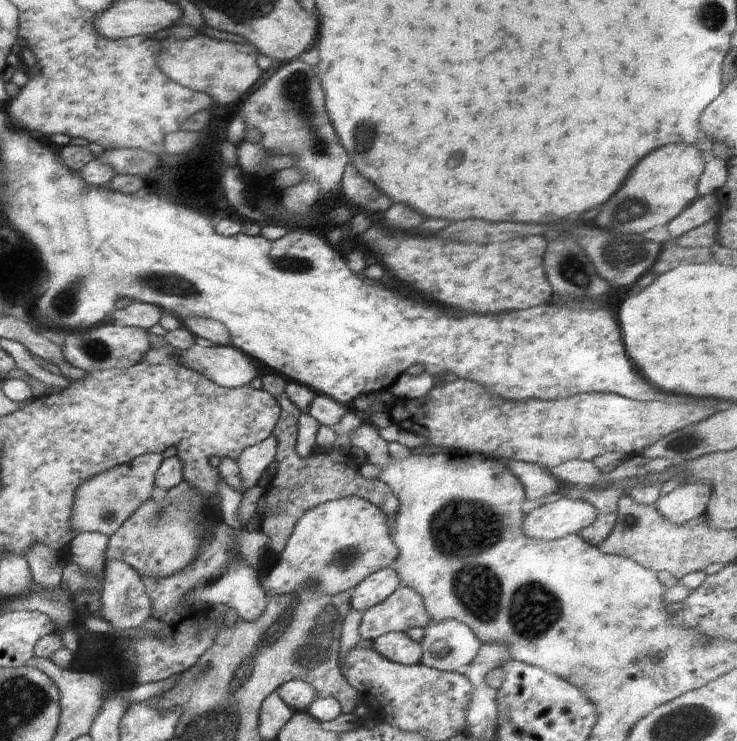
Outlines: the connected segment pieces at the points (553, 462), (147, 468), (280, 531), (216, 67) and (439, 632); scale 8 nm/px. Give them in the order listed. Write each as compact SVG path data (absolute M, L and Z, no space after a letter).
M457 377L446 384L436 384L423 396L414 400L395 398L387 409L393 423L402 430L409 428L425 437L428 446L441 446L466 453L478 453L494 459L510 459L554 468L563 462L580 459L592 461L605 452L622 452L629 458L643 454L646 448L663 436L685 426L700 422L716 412L714 408L693 402L670 403L635 401L614 393L585 392L560 400L510 400L492 398L493 394L472 379Z
M150 453L97 474L78 487L72 507L71 529L75 536L82 531L111 537L152 495L155 474L163 463L163 453Z
M266 374L262 378L263 389L273 395L281 406L278 422L273 428L272 435L277 440L278 461L276 474L272 476L266 493L267 514L262 518L260 529L271 539L270 552L263 556L260 569L266 570L276 562L279 554L284 550L288 538L296 526L297 520L311 508L320 506L328 501L335 501L344 497L358 497L385 512L389 523L399 509L399 500L392 489L382 481L366 480L358 473L358 466L352 461L349 450L331 450L326 454L317 451L310 458L301 458L296 453L296 433L298 417L301 415L297 406L291 403L284 387L288 380L282 375Z
M197 35L187 40L167 38L163 42L165 52L157 65L172 80L186 88L209 94L215 105L230 104L248 92L262 76L263 70L257 65L257 48L242 42L229 42L214 39L207 35Z
M454 619L432 622L423 631L421 662L441 671L461 672L474 660L482 643L471 628Z

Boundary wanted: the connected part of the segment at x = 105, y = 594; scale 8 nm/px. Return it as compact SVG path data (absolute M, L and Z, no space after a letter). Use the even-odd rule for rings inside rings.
M106 561L103 570L103 587L101 588L99 612L101 617L110 623L112 630L136 629L151 613L151 600L145 593L145 588L139 574L122 561Z

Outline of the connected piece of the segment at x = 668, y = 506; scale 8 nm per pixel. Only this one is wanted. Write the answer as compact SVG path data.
M685 480L672 492L660 495L654 505L668 522L679 525L704 514L711 492L710 481Z

